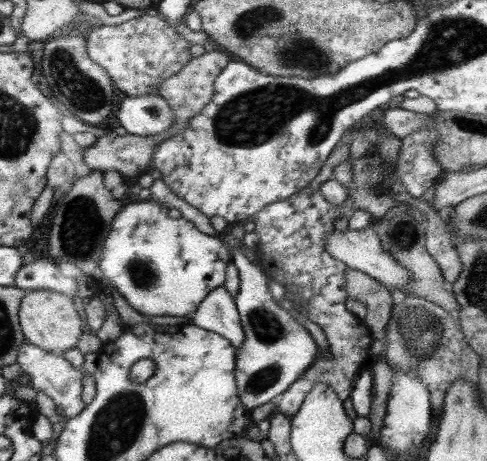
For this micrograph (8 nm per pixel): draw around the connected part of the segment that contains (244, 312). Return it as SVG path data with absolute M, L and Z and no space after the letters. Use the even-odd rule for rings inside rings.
M235 247L230 249L233 265L239 272L235 303L244 328L244 344L236 350L235 382L244 408L254 409L284 394L318 358L317 342L306 328L290 315L288 305L277 301L268 290L269 277L258 262L250 260Z

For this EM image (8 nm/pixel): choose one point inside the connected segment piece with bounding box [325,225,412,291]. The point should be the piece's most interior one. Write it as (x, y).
(359, 249)

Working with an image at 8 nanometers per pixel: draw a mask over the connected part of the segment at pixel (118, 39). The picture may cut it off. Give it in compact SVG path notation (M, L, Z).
M144 14L142 17L133 18L118 25L95 26L85 39L89 57L108 73L113 84L116 84L119 90L131 97L160 95L159 86L164 79L176 74L192 58L190 43L158 15Z

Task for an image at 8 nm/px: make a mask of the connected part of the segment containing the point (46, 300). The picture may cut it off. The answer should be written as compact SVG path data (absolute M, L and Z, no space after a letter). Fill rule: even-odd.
M26 290L19 304L19 326L25 340L56 356L76 348L84 332L85 323L80 320L72 297L53 290Z

